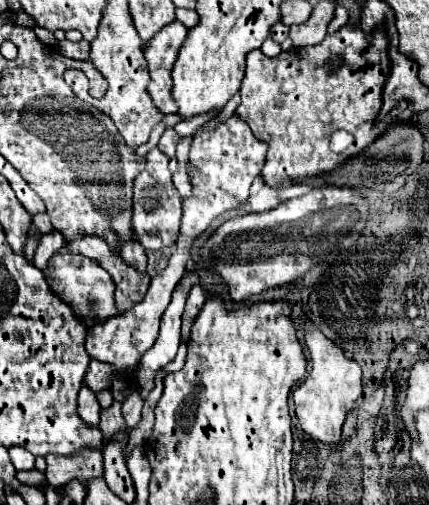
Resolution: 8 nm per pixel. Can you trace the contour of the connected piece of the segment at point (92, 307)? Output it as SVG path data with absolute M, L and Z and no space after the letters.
M66 244L52 254L52 258L48 260L48 266L42 270L42 274L44 274L46 282L50 284L52 292L74 310L74 314L86 328L90 328L98 322L104 322L110 316L120 314L114 304L116 286L114 286L112 276L100 264L96 264L92 258L82 256L82 254L72 254Z

